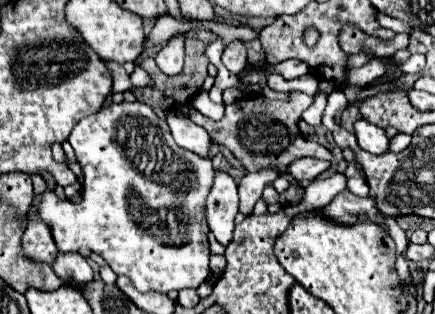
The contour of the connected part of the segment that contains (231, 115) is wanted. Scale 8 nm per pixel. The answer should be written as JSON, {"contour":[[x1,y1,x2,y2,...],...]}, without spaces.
{"contour":[[289,92,289,100,269,100,261,94,245,96,225,106,223,120,209,124,207,132,217,144,227,146,233,156,241,160,247,172,257,172,261,168,277,168,279,172,285,172,293,160,303,156,333,160,333,154,325,146,305,140,297,128,303,110,309,108,311,102,313,98,303,92]]}

